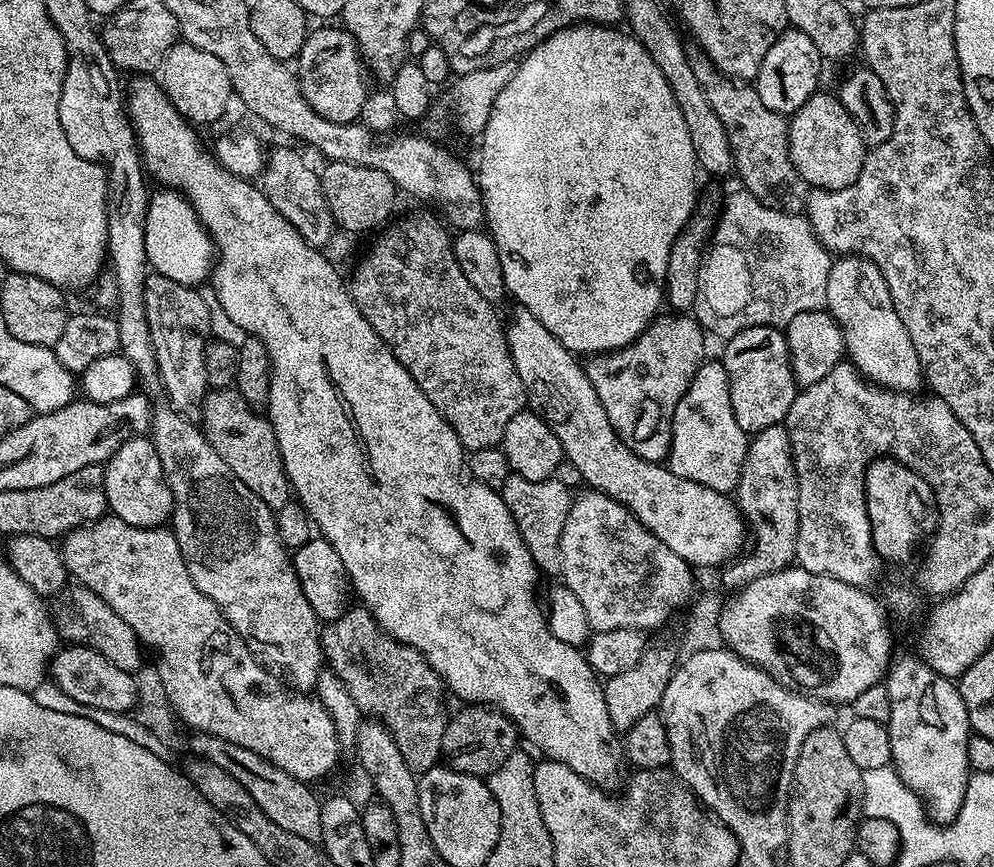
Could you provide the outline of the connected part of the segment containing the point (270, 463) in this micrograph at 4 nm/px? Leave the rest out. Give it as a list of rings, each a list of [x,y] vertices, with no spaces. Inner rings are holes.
[[[235,387],[212,388],[204,398],[204,407],[200,410],[199,419],[204,420],[202,431],[205,438],[218,450],[218,458],[250,486],[254,494],[270,509],[277,510],[289,503],[290,485],[288,475],[284,473],[284,463],[280,457],[280,447],[274,434],[274,426],[267,415],[260,416],[255,407],[247,404],[242,394]]]

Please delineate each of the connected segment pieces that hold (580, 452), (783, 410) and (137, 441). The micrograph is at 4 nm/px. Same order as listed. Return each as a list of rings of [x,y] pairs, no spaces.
[[[519,306],[513,307],[512,317],[507,317],[506,331],[510,354],[514,358],[514,366],[518,376],[522,378],[522,386],[526,397],[526,404],[531,411],[536,412],[554,430],[558,442],[564,447],[564,459],[576,467],[576,472],[584,476],[589,489],[604,492],[614,498],[639,518],[678,558],[700,568],[712,568],[715,564],[727,565],[737,559],[746,548],[746,521],[740,514],[740,509],[731,495],[710,490],[710,486],[702,486],[698,482],[690,482],[686,478],[678,478],[659,463],[651,460],[638,459],[628,447],[620,441],[619,434],[610,426],[606,418],[606,410],[602,410],[602,402],[598,402],[598,394],[590,382],[588,373],[583,363],[579,364],[577,357],[530,310]]]
[[[750,326],[738,334],[727,337],[722,355],[722,363],[726,370],[726,378],[730,382],[730,402],[734,406],[734,418],[738,418],[738,426],[746,434],[755,434],[766,430],[766,426],[784,424],[788,419],[788,411],[794,402],[798,385],[792,373],[792,359],[788,353],[788,338],[781,329],[762,326]]]
[[[132,434],[127,438],[121,439],[112,455],[108,457],[103,465],[104,470],[104,493],[108,503],[107,511],[113,516],[120,513],[120,508],[136,508],[138,496],[146,496],[152,504],[152,510],[158,506],[164,510],[154,512],[160,514],[160,517],[167,521],[172,514],[172,495],[168,489],[168,483],[162,470],[162,462],[158,458],[158,450],[152,444],[151,439],[144,434]]]

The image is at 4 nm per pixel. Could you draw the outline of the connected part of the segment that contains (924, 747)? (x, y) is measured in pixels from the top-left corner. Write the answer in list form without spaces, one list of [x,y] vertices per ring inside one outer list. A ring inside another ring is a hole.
[[[951,679],[945,684],[936,684],[936,700],[928,704],[928,712],[920,712],[916,704],[892,708],[886,727],[892,747],[891,767],[901,782],[920,797],[926,805],[927,815],[935,823],[943,826],[955,819],[963,806],[970,777],[970,725],[959,687]]]

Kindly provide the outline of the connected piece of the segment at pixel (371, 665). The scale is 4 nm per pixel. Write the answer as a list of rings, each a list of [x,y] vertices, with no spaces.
[[[349,607],[342,611],[336,620],[327,621],[323,625],[320,633],[320,651],[324,654],[327,667],[339,678],[342,686],[346,686],[350,698],[354,698],[361,713],[375,718],[388,729],[404,761],[416,770],[429,769],[441,759],[440,743],[446,723],[442,681],[424,661],[422,653],[410,646],[400,644],[385,634],[376,625],[376,619],[369,614],[367,608],[355,607],[352,609]]]

